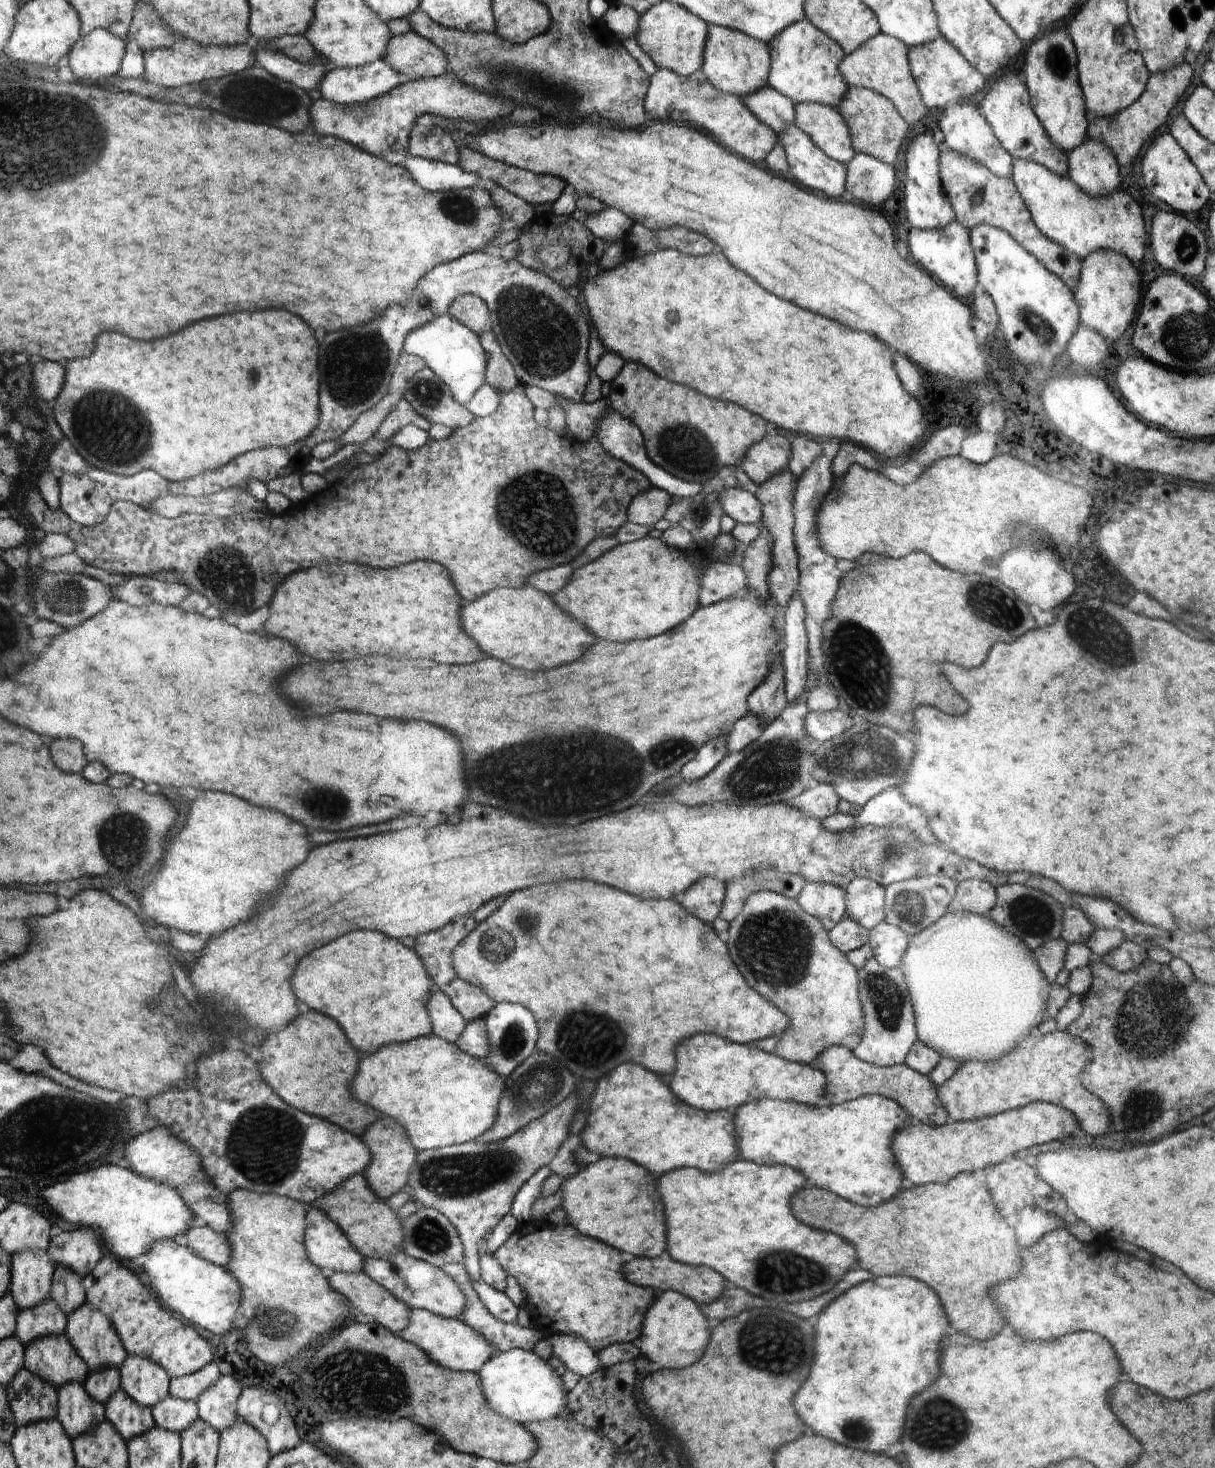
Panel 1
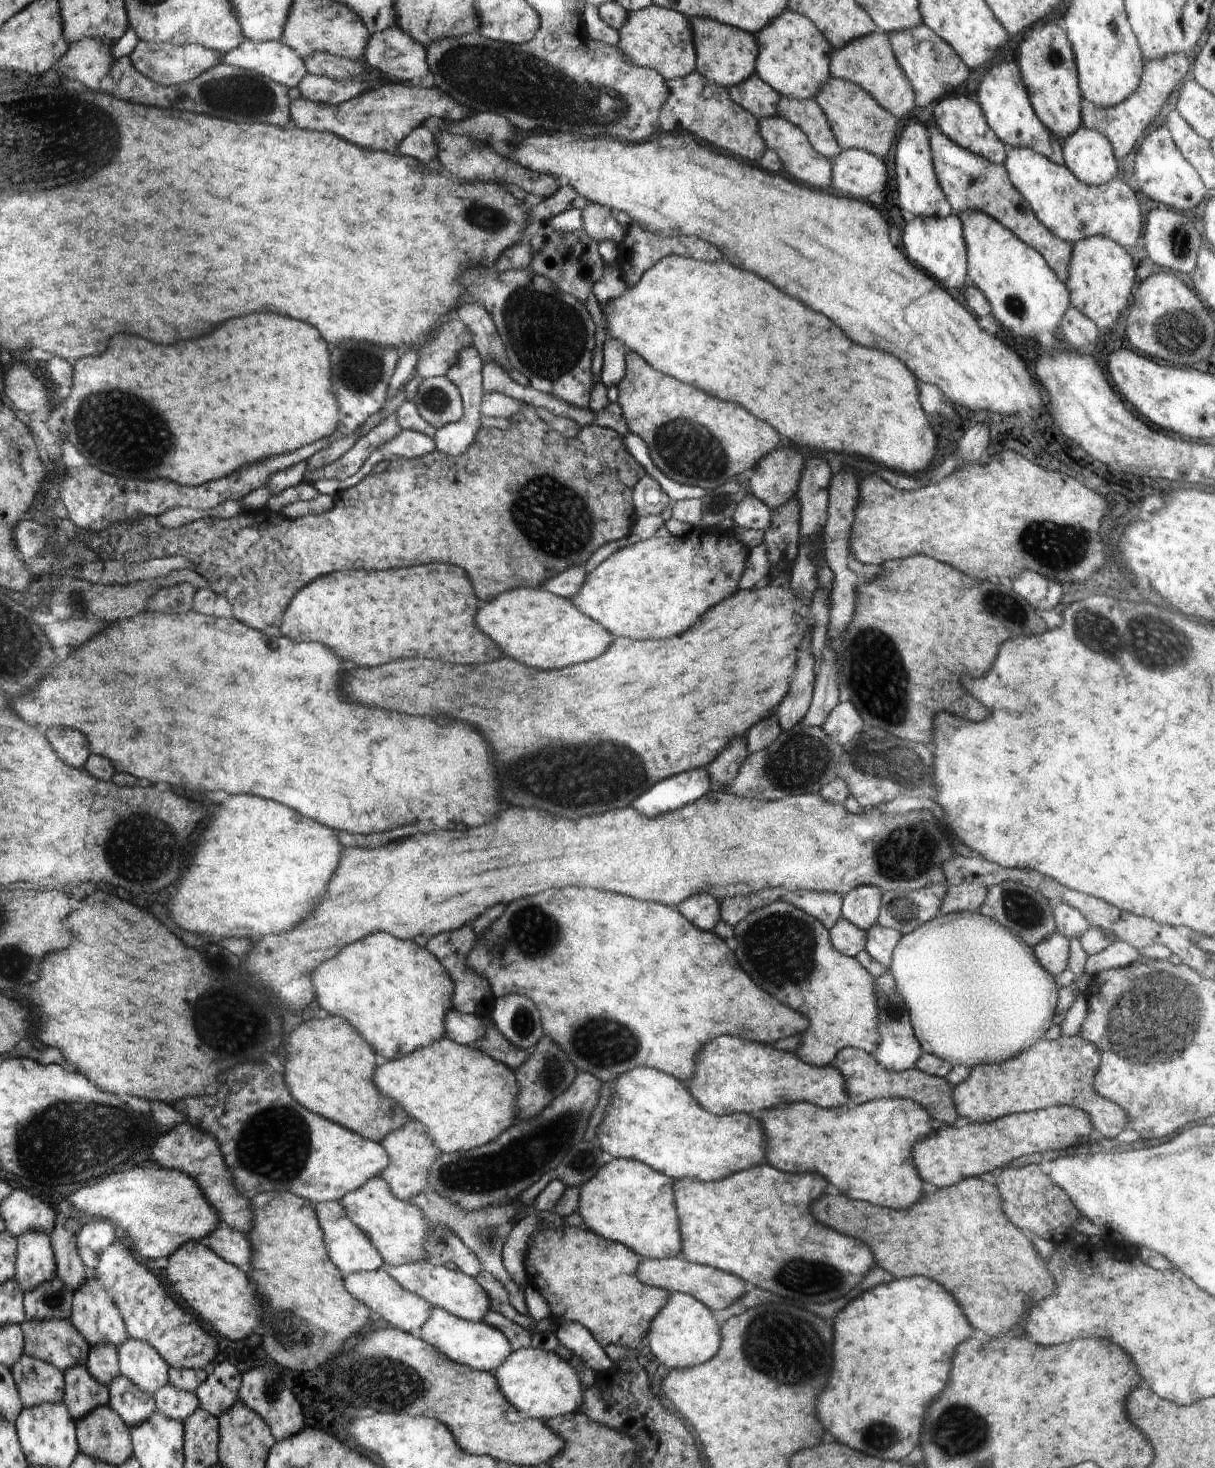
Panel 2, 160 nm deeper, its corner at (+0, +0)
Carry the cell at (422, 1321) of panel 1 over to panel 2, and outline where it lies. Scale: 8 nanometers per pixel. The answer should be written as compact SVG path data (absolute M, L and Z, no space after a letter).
M440 1307L434 1308L430 1320L421 1327L421 1331L421 1339L434 1345L434 1348L440 1349L447 1357L450 1357L450 1360L479 1371L496 1373L514 1351L510 1340L500 1329L484 1321L475 1323L454 1316L454 1313L449 1313Z

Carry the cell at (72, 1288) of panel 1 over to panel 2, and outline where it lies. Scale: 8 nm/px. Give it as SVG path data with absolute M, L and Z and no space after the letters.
M74 1218L66 1219L64 1224L55 1223L51 1232L51 1245L55 1254L57 1274L73 1292L87 1280L87 1269L81 1261L76 1234L81 1229L80 1222Z

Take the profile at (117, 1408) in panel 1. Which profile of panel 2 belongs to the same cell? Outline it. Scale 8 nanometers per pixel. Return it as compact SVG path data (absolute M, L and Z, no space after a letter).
M122 1374L109 1384L109 1396L109 1406L132 1428L145 1423L157 1411L155 1396L143 1391Z

